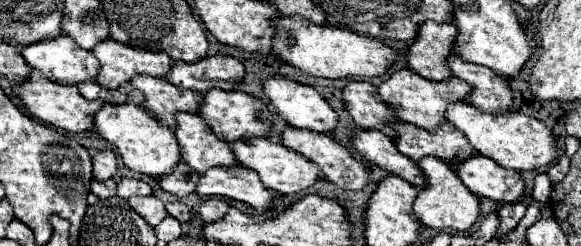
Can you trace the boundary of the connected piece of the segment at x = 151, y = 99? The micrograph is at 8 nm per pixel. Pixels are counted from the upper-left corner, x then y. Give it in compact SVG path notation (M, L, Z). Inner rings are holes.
M138 75L134 77L132 85L146 95L144 107L150 109L156 115L156 119L166 127L176 127L176 113L196 113L204 103L202 93L178 89L166 79L158 77Z

